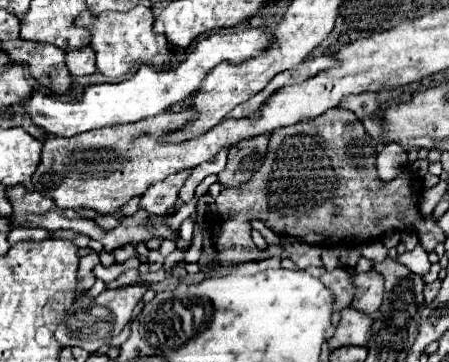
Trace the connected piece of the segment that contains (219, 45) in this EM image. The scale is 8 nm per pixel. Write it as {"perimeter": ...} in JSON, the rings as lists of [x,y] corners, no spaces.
{"perimeter":[[[245,29],[239,33],[213,33],[207,39],[201,39],[177,69],[161,71],[161,69],[153,69],[151,65],[141,65],[139,71],[133,73],[129,79],[111,85],[87,87],[79,97],[73,97],[71,101],[65,101],[63,97],[47,95],[45,91],[33,91],[33,95],[29,97],[29,101],[23,103],[23,107],[29,113],[33,125],[37,125],[47,135],[59,135],[59,137],[73,137],[101,127],[135,123],[145,117],[163,113],[173,103],[193,95],[199,89],[205,75],[219,63],[223,61],[241,63],[245,59],[251,59],[253,55],[261,55],[263,51],[269,49],[269,41],[271,41],[271,33],[267,33],[265,29]]]}

